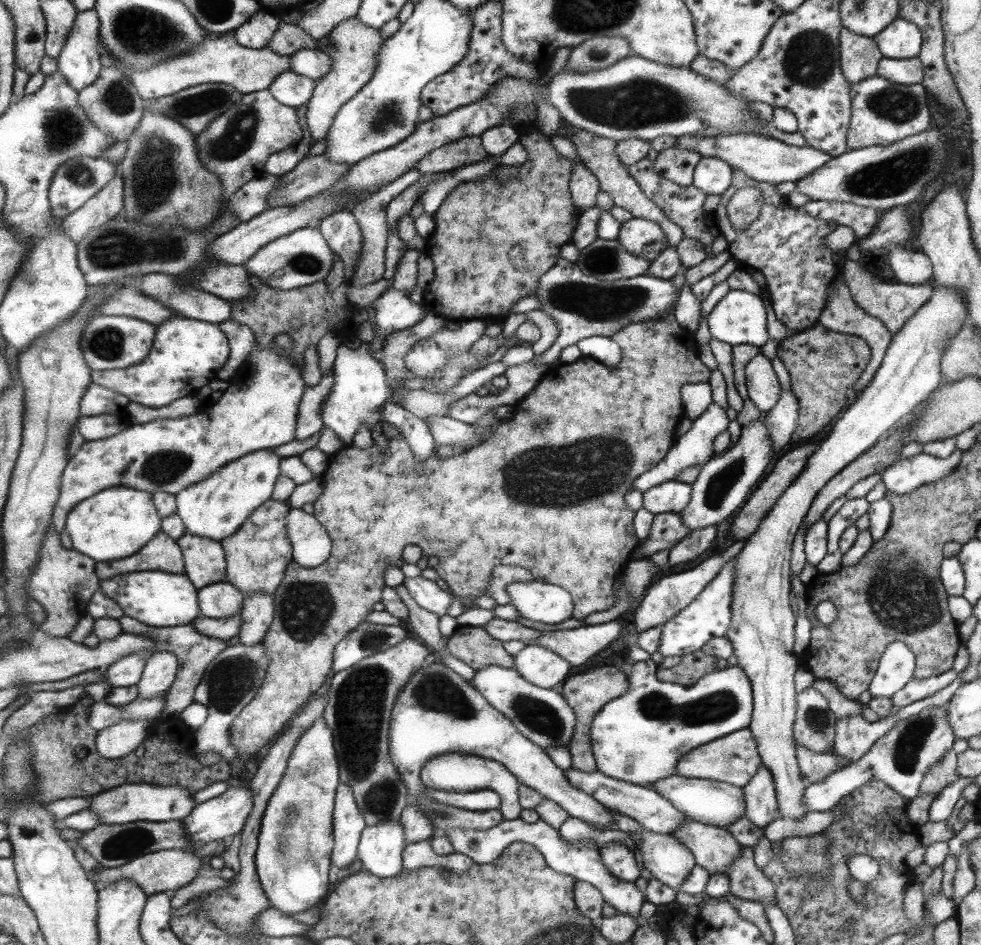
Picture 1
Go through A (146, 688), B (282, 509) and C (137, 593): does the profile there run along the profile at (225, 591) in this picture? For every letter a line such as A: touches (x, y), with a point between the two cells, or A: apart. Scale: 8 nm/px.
A: apart
B: touches (236, 587)
C: touches (198, 601)

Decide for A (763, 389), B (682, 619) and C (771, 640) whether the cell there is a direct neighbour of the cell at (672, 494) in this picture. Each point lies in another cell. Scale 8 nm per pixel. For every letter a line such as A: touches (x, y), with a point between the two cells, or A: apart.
A: apart
B: apart
C: apart

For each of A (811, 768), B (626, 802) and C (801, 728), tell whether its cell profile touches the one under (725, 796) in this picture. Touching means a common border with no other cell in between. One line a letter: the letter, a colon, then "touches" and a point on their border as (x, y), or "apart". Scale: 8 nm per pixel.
A: apart
B: touches (669, 801)
C: apart

